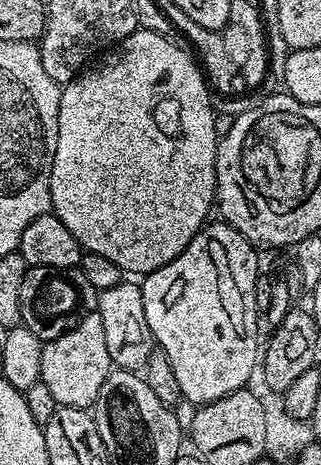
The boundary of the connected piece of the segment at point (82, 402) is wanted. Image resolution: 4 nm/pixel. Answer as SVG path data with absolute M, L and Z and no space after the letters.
M85 312L77 323L66 328L59 340L44 343L40 381L47 384L58 406L70 406L80 410L92 407L99 396L99 388L111 373L113 361L107 356L107 343L103 336L103 320L96 312Z

